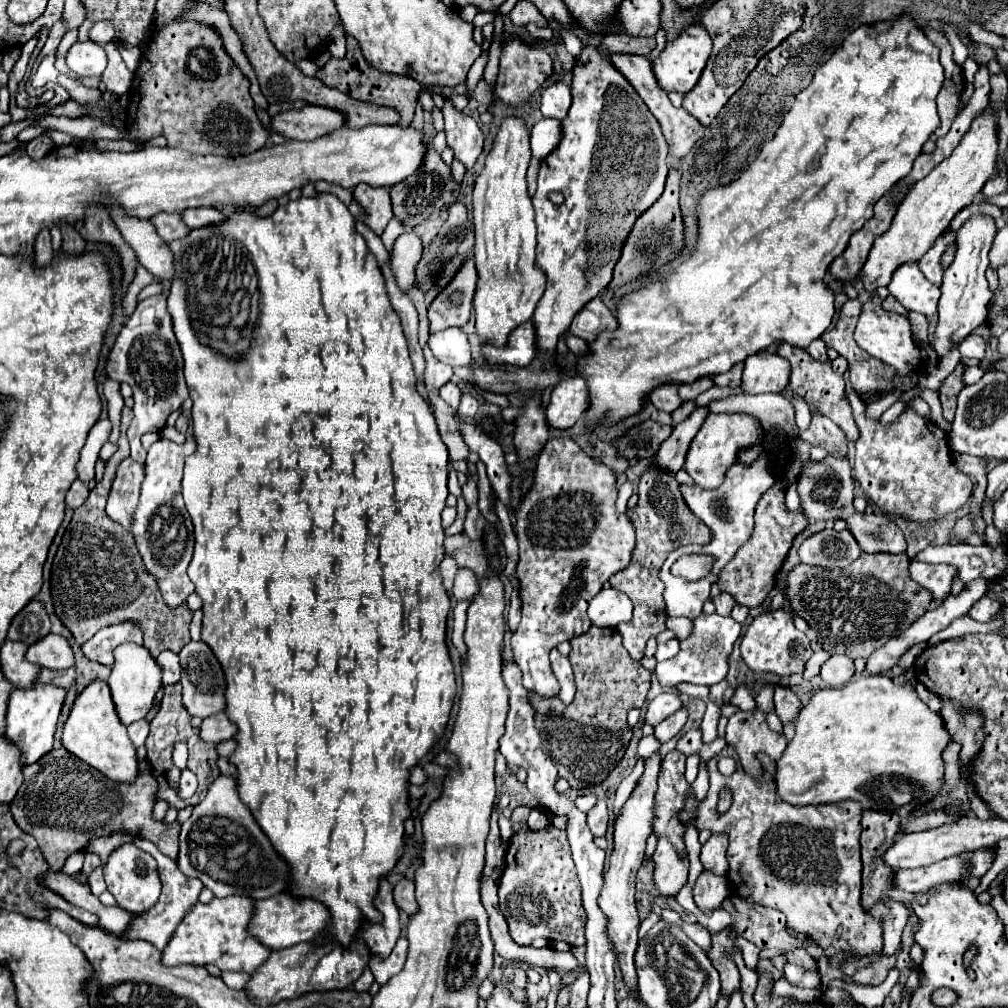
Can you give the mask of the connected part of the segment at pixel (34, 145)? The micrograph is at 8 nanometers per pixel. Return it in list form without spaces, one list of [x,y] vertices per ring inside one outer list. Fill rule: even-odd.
[[[40,135],[40,137],[34,137],[32,141],[26,143],[26,153],[32,159],[42,159],[52,147],[54,147],[52,139],[48,139],[48,135]]]

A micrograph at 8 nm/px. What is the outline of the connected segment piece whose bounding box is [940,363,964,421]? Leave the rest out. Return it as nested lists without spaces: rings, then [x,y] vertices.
[[[960,363],[956,367],[956,371],[942,383],[940,387],[940,401],[942,401],[942,409],[944,409],[944,417],[948,421],[954,419],[954,411],[956,411],[956,397],[960,393],[960,389],[964,387],[962,383],[962,373],[964,373],[964,365]]]

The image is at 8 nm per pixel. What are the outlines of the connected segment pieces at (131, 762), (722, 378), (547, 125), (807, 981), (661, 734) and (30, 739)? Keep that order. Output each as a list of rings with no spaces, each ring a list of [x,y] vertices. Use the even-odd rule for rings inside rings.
[[[94,679],[84,687],[84,691],[76,697],[70,715],[62,727],[62,745],[68,749],[72,755],[82,759],[84,763],[92,765],[106,777],[120,781],[120,783],[130,783],[138,775],[138,761],[136,761],[136,751],[132,741],[128,739],[126,727],[120,723],[110,687],[102,679]]]
[[[736,363],[730,371],[714,375],[712,379],[716,381],[718,387],[738,387],[740,379],[742,379],[742,369],[744,369],[744,363]]]
[[[540,119],[530,131],[532,155],[538,157],[538,159],[548,157],[558,147],[560,139],[562,139],[560,121],[556,121],[556,119]]]
[[[786,963],[784,977],[788,979],[788,983],[796,987],[818,987],[820,985],[818,971],[804,971],[804,967],[794,965],[794,963]]]
[[[682,707],[680,711],[676,711],[674,715],[670,715],[668,719],[664,719],[660,725],[654,727],[654,737],[660,741],[660,743],[666,743],[670,741],[686,723],[688,719],[688,711]]]
[[[38,685],[32,689],[14,689],[8,701],[8,713],[6,713],[6,733],[4,737],[20,749],[20,765],[32,765],[42,755],[46,755],[52,749],[56,723],[60,717],[60,709],[64,703],[66,691],[54,685]]]

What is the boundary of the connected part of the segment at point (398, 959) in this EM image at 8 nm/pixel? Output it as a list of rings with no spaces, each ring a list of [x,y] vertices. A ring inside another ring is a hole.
[[[402,935],[386,959],[372,959],[370,961],[370,969],[372,969],[378,985],[386,985],[388,979],[394,977],[404,967],[406,953],[408,953],[408,939]]]

